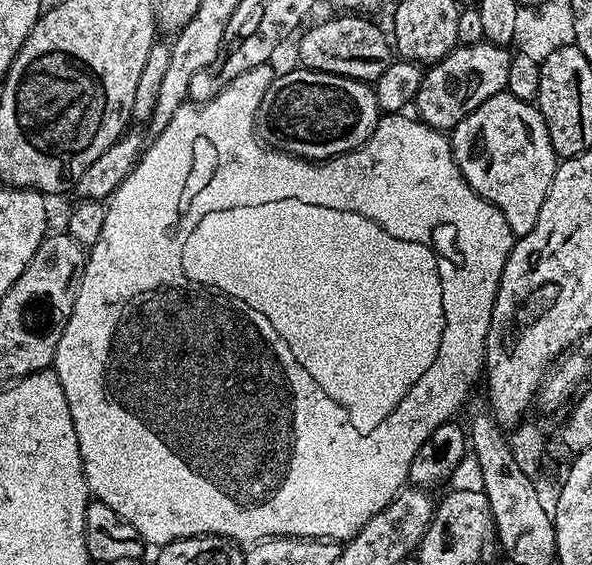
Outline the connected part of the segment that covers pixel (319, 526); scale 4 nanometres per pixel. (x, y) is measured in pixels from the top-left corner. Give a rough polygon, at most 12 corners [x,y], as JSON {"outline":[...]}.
{"outline":[[177,108],[53,369],[155,548],[343,544],[517,241],[403,112]]}

